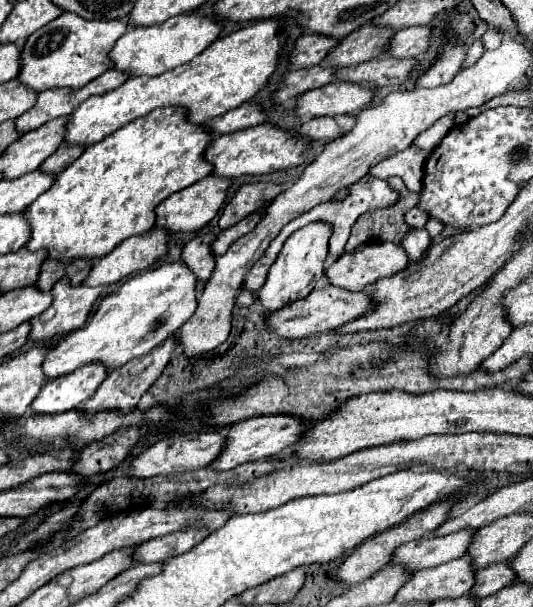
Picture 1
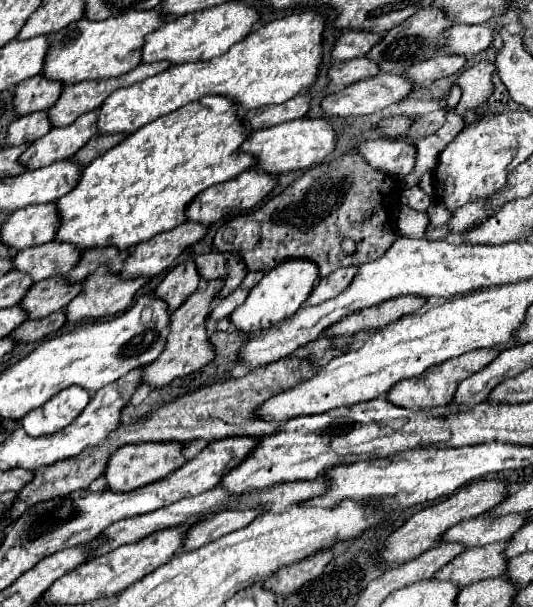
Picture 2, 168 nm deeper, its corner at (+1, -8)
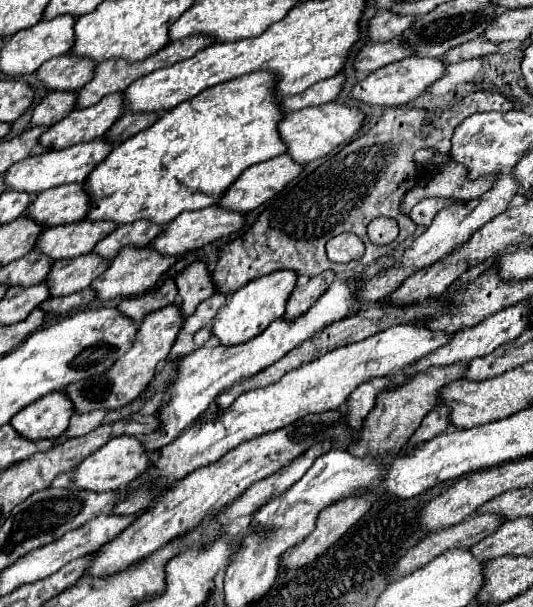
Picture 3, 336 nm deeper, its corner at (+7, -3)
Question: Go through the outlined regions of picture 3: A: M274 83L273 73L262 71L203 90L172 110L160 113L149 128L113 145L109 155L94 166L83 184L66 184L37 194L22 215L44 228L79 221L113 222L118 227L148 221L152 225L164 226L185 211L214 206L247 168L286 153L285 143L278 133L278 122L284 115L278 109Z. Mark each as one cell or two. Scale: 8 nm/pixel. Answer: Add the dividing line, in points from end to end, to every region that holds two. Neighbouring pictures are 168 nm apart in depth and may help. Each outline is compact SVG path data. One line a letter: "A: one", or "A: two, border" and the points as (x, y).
A: two, border (83, 184), (82, 191), (87, 202), (84, 220)

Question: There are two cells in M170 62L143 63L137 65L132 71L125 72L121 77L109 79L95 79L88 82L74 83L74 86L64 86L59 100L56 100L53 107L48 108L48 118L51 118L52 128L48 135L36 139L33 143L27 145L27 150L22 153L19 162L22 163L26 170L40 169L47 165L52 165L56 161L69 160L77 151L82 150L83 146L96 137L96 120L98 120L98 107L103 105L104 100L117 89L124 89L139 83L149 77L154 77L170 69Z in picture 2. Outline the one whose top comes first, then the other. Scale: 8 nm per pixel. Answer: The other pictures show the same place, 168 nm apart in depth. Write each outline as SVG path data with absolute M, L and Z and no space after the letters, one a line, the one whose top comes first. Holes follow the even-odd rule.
M141 62L135 69L125 72L125 75L121 75L121 77L100 80L95 79L88 82L74 83L74 86L64 86L63 92L61 92L61 96L59 96L59 100L56 100L53 107L48 108L48 118L51 118L52 126L55 127L71 125L71 123L74 123L74 121L81 117L81 115L84 115L84 113L98 110L98 107L103 105L104 100L108 99L108 97L113 92L117 91L117 89L124 89L130 87L130 85L134 85L134 83L139 83L144 79L154 77L155 75L158 75L158 73L170 69L171 66L172 63L170 62Z
M98 110L88 111L71 125L52 126L48 135L27 145L27 150L22 153L19 162L26 170L33 170L52 165L56 161L69 160L77 151L82 150L92 137L96 137L98 115Z

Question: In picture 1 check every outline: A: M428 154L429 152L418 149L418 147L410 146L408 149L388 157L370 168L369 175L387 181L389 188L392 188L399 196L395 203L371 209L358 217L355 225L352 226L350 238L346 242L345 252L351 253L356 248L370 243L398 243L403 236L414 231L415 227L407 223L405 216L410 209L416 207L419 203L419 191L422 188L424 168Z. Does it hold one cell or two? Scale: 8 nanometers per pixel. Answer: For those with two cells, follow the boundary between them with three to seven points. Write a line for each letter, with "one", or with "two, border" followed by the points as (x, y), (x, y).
A: two, border (385, 180), (391, 175), (397, 175), (411, 190), (418, 194)

